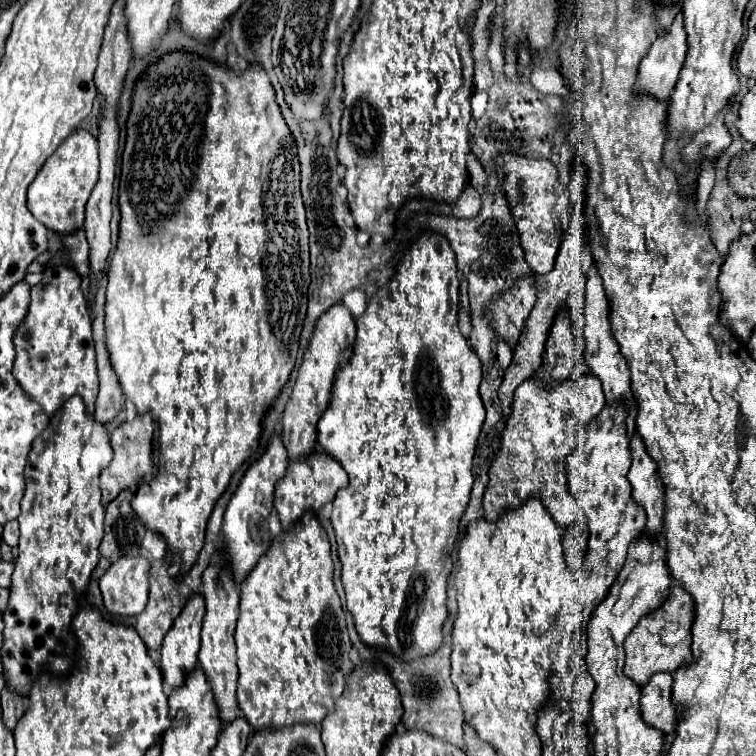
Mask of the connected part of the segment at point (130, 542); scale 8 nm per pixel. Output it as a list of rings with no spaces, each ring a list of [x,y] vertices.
[[[124,489],[106,505],[106,535],[100,543],[100,555],[118,559],[140,549],[146,527],[130,507],[132,491]]]

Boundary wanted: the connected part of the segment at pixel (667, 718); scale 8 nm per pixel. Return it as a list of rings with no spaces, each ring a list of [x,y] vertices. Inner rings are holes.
[[[656,673],[648,685],[642,687],[642,717],[650,721],[656,729],[670,735],[676,731],[678,717],[672,705],[672,675],[670,673]]]

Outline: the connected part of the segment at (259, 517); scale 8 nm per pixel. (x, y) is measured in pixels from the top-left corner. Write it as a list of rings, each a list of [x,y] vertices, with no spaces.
[[[276,431],[272,433],[266,451],[246,469],[236,493],[232,495],[226,513],[224,513],[224,523],[222,523],[222,541],[226,553],[230,553],[230,567],[234,569],[234,579],[240,583],[246,573],[258,563],[258,557],[266,553],[266,549],[272,543],[272,537],[276,533],[282,533],[282,525],[278,519],[278,513],[272,505],[272,495],[274,495],[274,485],[276,479],[284,477],[288,465],[288,451],[282,443],[282,435]]]

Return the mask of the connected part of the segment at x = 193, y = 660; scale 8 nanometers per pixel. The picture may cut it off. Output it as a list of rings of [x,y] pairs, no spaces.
[[[200,593],[192,595],[186,601],[186,607],[170,627],[162,645],[162,673],[164,679],[178,687],[188,671],[198,665],[198,649],[200,649],[200,629],[202,619],[206,615],[204,597]]]

